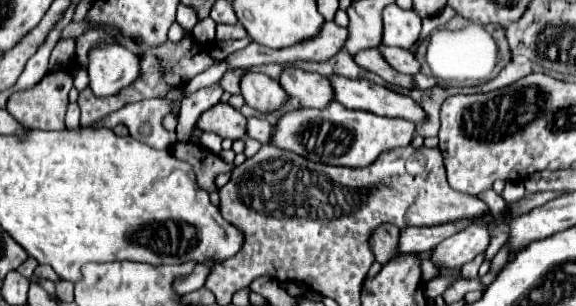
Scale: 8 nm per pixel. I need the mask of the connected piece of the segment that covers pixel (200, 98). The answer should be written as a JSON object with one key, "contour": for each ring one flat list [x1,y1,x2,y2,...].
{"contour":[[212,85,212,87,204,87,204,89,198,89,198,91,190,93,182,101,176,127,177,141,187,142,190,140,190,133,198,115,202,111,210,109,214,103,218,103,222,93,224,93,224,89,220,85]]}

